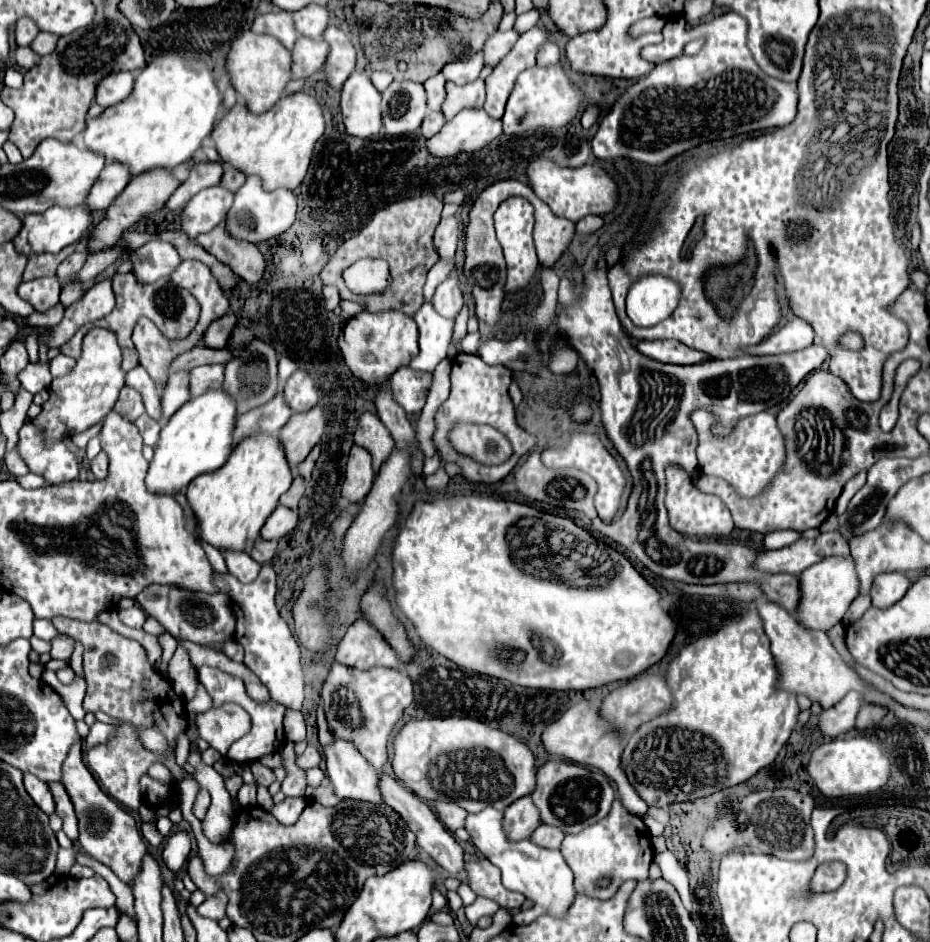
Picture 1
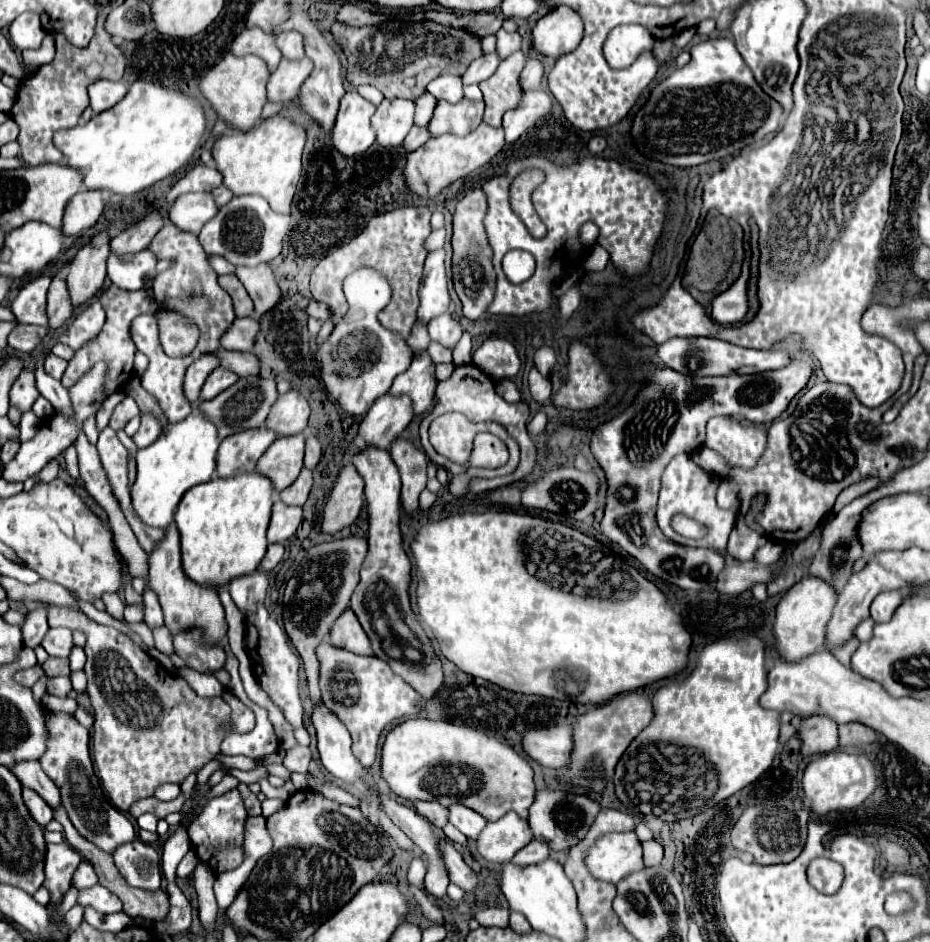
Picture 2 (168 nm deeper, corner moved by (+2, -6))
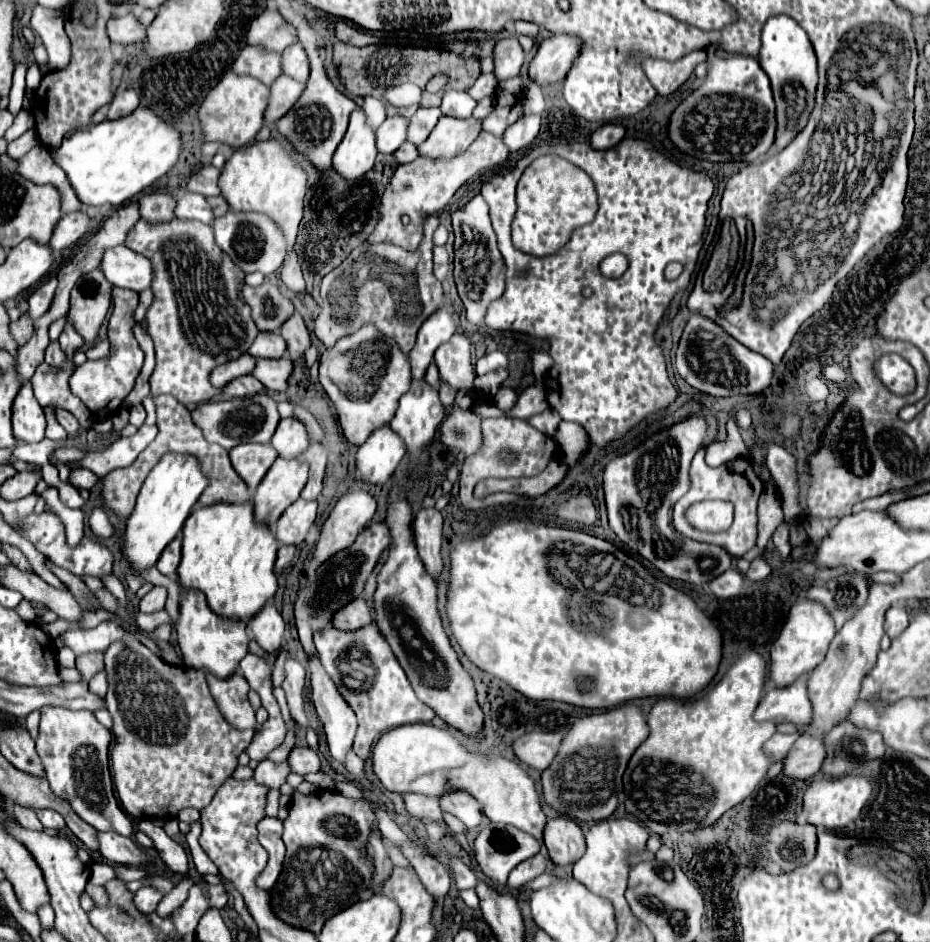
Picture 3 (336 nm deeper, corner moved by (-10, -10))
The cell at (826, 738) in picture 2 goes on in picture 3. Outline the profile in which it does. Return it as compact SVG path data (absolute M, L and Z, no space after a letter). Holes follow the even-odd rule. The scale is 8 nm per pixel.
M802 735L786 753L782 773L790 779L810 779L820 771L824 757L826 757L824 739Z

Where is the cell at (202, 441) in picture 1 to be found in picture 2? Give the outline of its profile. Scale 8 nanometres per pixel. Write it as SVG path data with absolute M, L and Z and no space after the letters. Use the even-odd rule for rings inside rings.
M194 407L186 419L168 425L152 445L140 449L136 457L138 475L136 483L132 485L132 503L140 519L152 527L168 527L174 521L182 495L190 487L212 479L216 471L218 445L218 427L198 407Z

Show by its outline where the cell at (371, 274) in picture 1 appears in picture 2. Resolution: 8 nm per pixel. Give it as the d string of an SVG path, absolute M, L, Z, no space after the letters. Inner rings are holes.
M366 265L358 267L344 279L344 295L350 309L320 345L318 361L322 363L322 381L328 393L350 415L364 415L378 397L390 391L396 375L410 367L414 353L402 335L384 329L376 319L382 305L390 301L390 283L380 271Z

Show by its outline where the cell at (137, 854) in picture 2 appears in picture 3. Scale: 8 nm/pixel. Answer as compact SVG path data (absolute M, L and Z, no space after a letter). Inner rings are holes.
M98 831L98 853L114 865L144 865L150 857L134 843L132 837L118 835L114 831Z

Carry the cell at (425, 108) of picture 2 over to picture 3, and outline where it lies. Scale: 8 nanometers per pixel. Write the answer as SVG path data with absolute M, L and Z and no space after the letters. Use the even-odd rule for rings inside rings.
M418 107L418 111L410 117L410 125L408 125L408 135L406 141L420 145L430 131L434 129L436 121L440 119L440 109L426 109L426 107Z

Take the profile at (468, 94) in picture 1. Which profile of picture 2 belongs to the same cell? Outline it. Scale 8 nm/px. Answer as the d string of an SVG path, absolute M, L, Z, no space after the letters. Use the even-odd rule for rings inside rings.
M466 97L458 103L438 101L428 129L432 137L438 137L442 133L466 135L482 123L482 115L484 115L484 101L470 101Z

